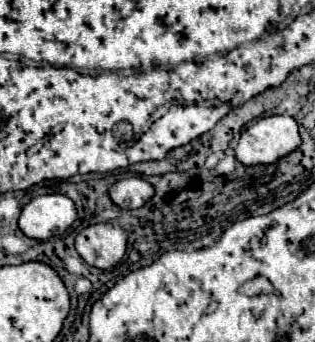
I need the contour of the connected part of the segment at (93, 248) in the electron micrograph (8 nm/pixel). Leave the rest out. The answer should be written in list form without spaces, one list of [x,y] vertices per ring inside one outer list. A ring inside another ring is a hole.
[[[111,223],[89,225],[75,239],[77,253],[93,267],[111,269],[127,249],[127,233]]]

